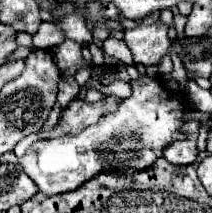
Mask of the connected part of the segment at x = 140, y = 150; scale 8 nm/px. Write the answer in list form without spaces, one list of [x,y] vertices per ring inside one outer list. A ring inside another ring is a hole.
[[[149,76],[131,80],[131,88],[133,96],[125,98],[113,114],[105,114],[97,124],[87,126],[79,134],[63,134],[29,146],[27,154],[19,158],[19,166],[37,184],[39,192],[53,196],[75,190],[103,170],[145,170],[163,156],[167,144],[181,138],[179,126],[185,122],[183,114],[189,110],[183,96],[179,100],[159,78]]]

